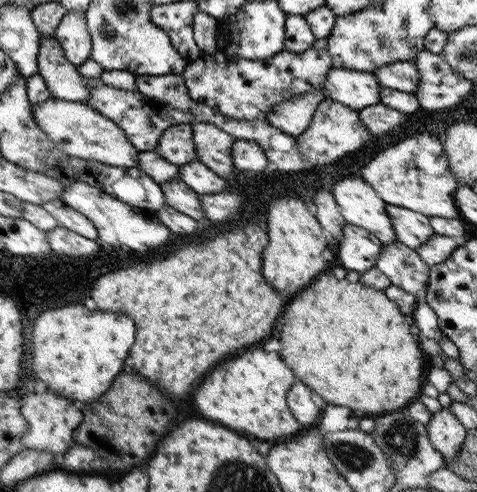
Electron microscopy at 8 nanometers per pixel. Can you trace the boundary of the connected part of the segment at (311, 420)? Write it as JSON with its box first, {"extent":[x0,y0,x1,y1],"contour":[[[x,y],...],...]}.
{"extent":[285,384,320,428],"contour":[[[303,384],[291,386],[285,396],[285,402],[293,418],[305,428],[317,424],[320,419],[319,406],[313,402],[309,388],[305,392]]]}

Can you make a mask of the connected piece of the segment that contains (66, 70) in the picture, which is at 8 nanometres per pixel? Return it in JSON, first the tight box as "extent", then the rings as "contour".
{"extent":[36,36,87,103],"contour":[[[40,36],[36,61],[37,75],[45,82],[51,97],[77,103],[87,100],[87,80],[64,57],[60,44],[54,37]]]}

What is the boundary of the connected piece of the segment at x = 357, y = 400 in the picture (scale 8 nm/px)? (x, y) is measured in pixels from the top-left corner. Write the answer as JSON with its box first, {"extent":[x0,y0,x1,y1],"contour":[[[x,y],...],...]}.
{"extent":[278,271,425,416],"contour":[[[329,271],[318,274],[285,306],[279,338],[281,350],[278,354],[287,368],[327,404],[347,406],[355,416],[391,412],[420,396],[421,376],[425,373],[423,356],[417,348],[417,333],[382,290],[365,286],[359,280],[338,280]]]}

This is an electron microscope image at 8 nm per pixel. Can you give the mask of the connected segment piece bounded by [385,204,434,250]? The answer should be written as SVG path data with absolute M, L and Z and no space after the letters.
M386 204L385 210L396 240L409 248L415 250L434 233L425 215L391 204Z

